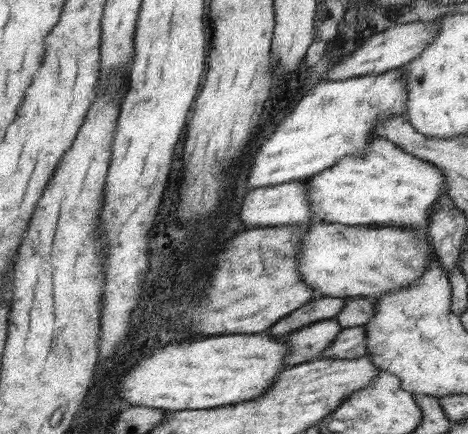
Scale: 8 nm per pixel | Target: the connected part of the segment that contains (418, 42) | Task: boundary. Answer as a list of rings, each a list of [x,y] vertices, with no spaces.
[[[443,16],[434,21],[425,22],[417,20],[401,23],[401,25],[395,25],[395,27],[387,29],[387,31],[383,31],[383,33],[373,35],[363,45],[357,45],[357,51],[349,53],[345,59],[340,59],[337,63],[334,63],[325,72],[323,79],[344,80],[367,74],[380,74],[403,67],[411,59],[419,57],[429,43],[433,43],[433,39],[435,39],[435,35],[439,31],[439,21],[441,19],[443,19]]]

